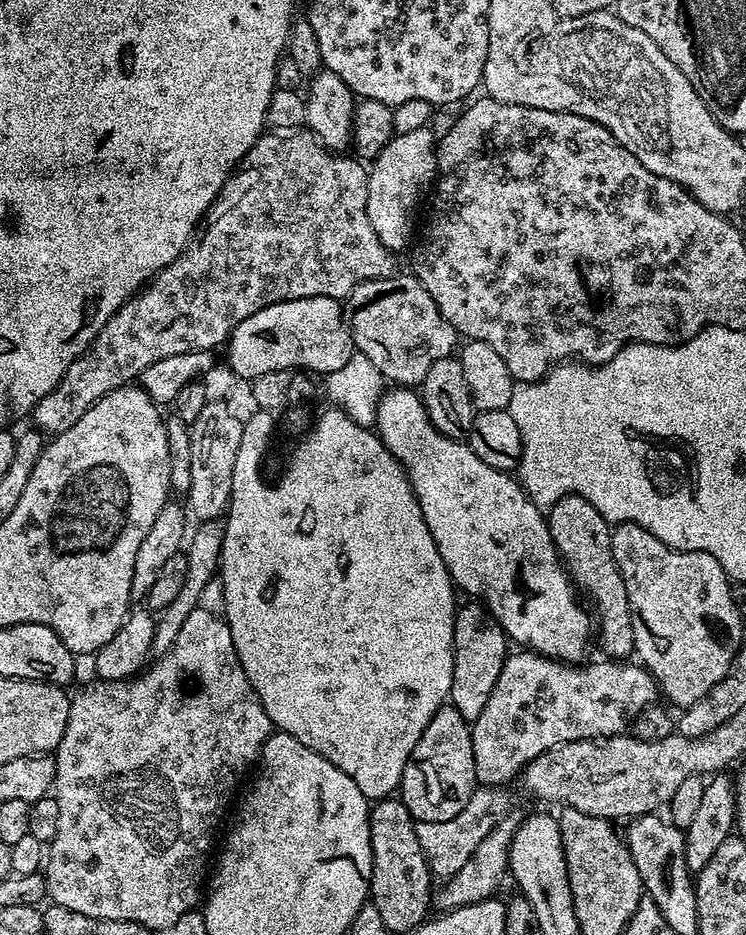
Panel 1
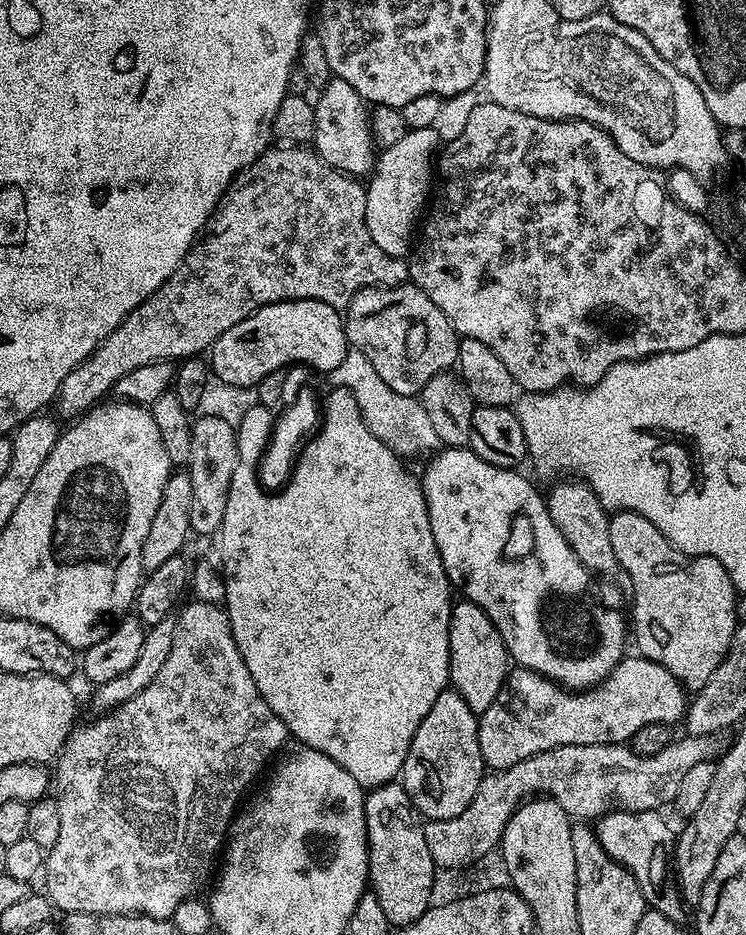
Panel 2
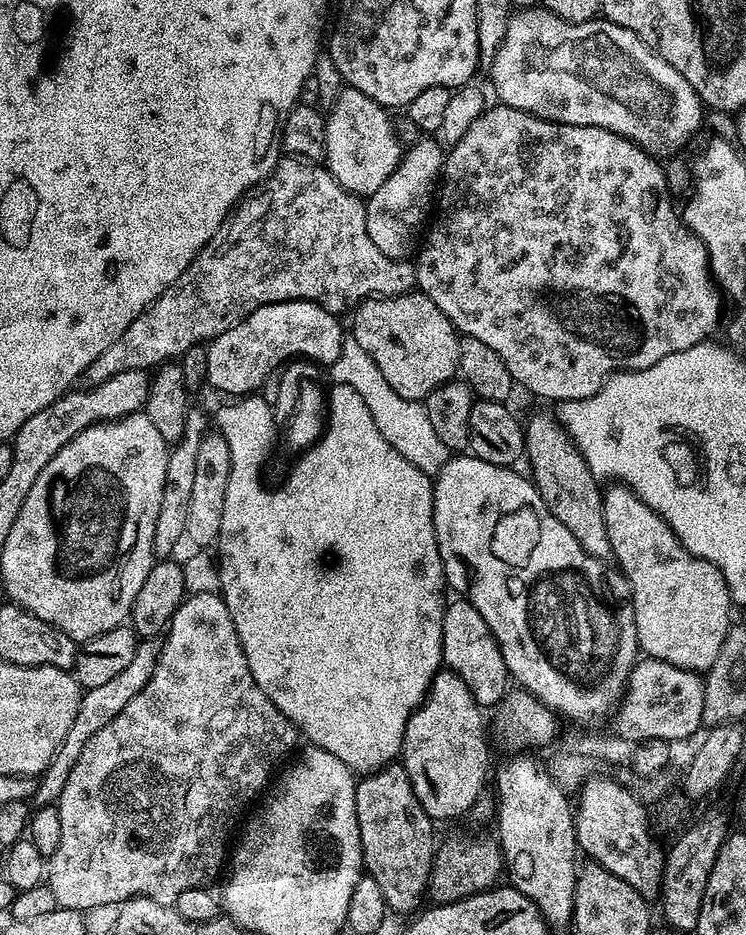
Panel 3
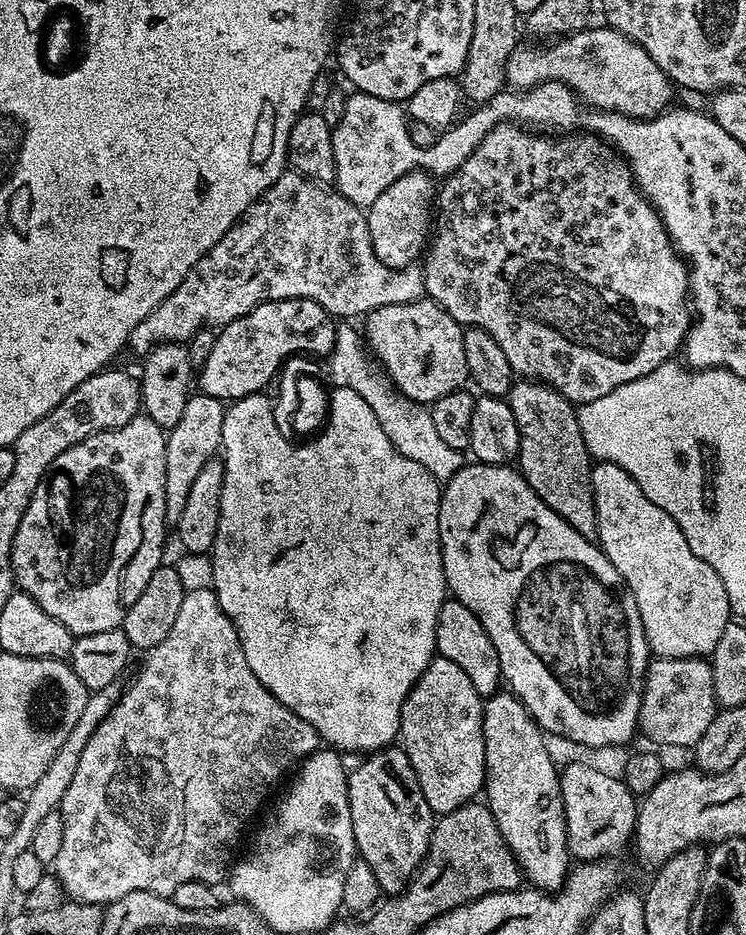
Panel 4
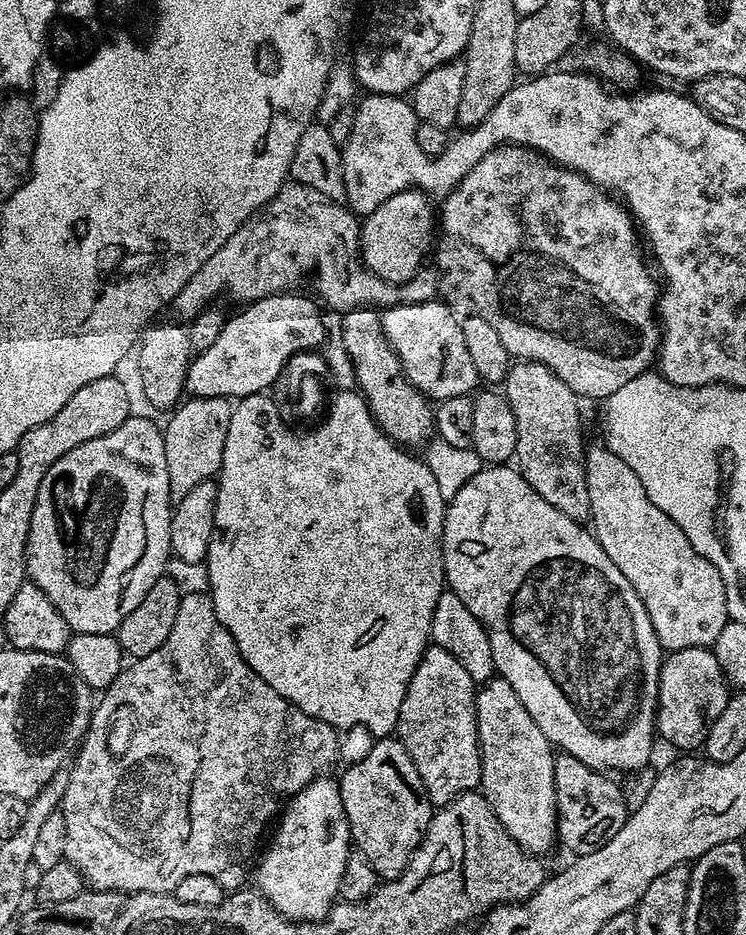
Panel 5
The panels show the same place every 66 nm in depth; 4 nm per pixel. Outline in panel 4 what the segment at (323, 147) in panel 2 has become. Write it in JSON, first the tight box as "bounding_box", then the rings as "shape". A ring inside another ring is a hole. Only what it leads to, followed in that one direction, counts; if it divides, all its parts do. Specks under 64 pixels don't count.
{"bounding_box":[332,80,582,210],"shape":[[[547,80],[545,84],[536,84],[533,88],[523,90],[502,90],[490,97],[487,104],[473,107],[468,117],[465,115],[451,128],[439,133],[435,144],[425,151],[411,142],[409,117],[397,101],[353,91],[348,96],[342,120],[332,130],[336,167],[334,188],[354,202],[354,206],[367,210],[398,178],[423,169],[427,160],[427,171],[433,177],[451,176],[458,166],[462,166],[462,162],[466,162],[466,158],[470,158],[470,154],[474,154],[478,142],[482,142],[482,138],[486,138],[496,124],[511,122],[532,130],[568,134],[579,129],[576,127],[580,124],[580,108],[582,104],[576,93],[557,80]]]}

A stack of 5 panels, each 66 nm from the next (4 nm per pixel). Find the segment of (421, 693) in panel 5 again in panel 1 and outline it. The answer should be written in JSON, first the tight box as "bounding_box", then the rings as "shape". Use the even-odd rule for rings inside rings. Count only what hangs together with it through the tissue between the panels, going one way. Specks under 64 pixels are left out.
{"bounding_box":[399,706,477,822],"shape":[[[450,706],[439,708],[426,730],[422,730],[422,738],[414,746],[406,770],[402,770],[399,799],[417,822],[446,822],[446,818],[454,818],[470,802],[470,794],[477,787],[470,722]]]}

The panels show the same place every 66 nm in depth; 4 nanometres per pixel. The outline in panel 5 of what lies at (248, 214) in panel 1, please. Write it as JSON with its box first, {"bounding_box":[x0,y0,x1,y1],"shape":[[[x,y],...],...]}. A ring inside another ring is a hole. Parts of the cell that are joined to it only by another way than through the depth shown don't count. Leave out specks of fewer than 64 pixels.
{"bounding_box":[171,182,440,322],"shape":[[[285,182],[278,190],[276,197],[259,209],[258,214],[251,216],[238,230],[234,230],[234,234],[226,238],[223,246],[197,270],[194,278],[190,278],[186,286],[182,286],[180,293],[171,302],[171,311],[176,311],[181,316],[177,316],[181,321],[191,322],[203,308],[219,301],[216,300],[219,296],[229,296],[230,299],[237,300],[237,305],[247,306],[253,300],[278,296],[295,289],[292,287],[311,272],[316,272],[316,277],[312,280],[313,286],[316,287],[315,295],[325,305],[328,303],[336,311],[333,313],[336,314],[352,312],[356,308],[375,306],[383,310],[392,307],[393,304],[421,304],[437,299],[440,291],[440,278],[431,267],[421,267],[411,280],[401,285],[392,284],[372,273],[361,260],[361,225],[356,213],[343,203],[327,200],[322,194],[301,184]]]}

